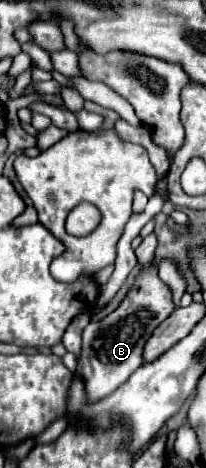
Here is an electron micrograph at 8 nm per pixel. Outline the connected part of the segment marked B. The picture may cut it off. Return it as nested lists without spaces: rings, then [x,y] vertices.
[[[148,235],[143,239],[138,236],[132,241],[133,249],[136,249],[138,265],[142,271],[134,279],[132,289],[126,293],[124,301],[114,309],[110,315],[96,323],[88,323],[82,331],[82,353],[78,357],[76,373],[84,381],[86,399],[96,403],[110,393],[114,393],[140,365],[142,365],[142,349],[152,331],[176,309],[172,301],[170,287],[160,281],[158,269],[154,265],[154,249],[158,245],[156,235]]]

